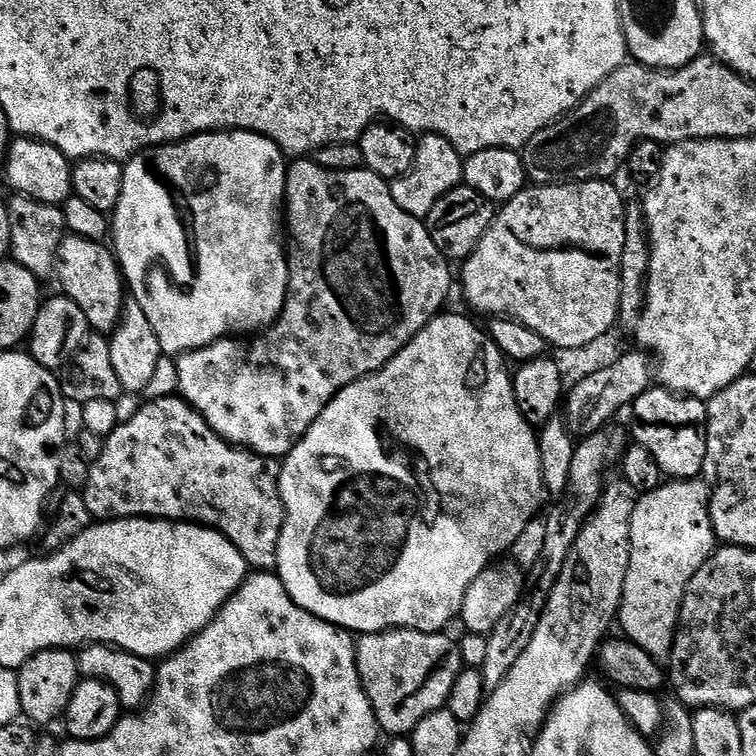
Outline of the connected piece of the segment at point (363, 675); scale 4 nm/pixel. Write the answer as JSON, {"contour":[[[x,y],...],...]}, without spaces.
{"contour":[[[394,628],[387,632],[369,632],[361,635],[356,640],[356,665],[358,666],[358,674],[362,686],[366,690],[366,698],[370,698],[370,706],[374,710],[376,720],[380,724],[381,733],[387,734],[392,738],[404,738],[413,732],[418,726],[418,722],[422,722],[422,718],[426,718],[432,712],[437,712],[439,708],[447,705],[450,698],[450,690],[454,690],[454,682],[458,678],[462,667],[460,658],[460,645],[455,639],[451,640],[450,637],[444,636],[448,634],[441,634],[440,632],[415,632],[412,628]]]}

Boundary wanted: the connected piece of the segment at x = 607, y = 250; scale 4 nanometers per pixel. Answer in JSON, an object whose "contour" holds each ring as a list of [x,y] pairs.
{"contour":[[[582,180],[578,184],[545,184],[543,186],[525,186],[522,191],[497,211],[496,220],[486,230],[482,242],[472,251],[471,256],[463,261],[464,296],[468,304],[476,312],[481,312],[487,318],[507,318],[517,320],[522,326],[542,334],[553,349],[585,346],[602,334],[615,329],[620,315],[620,263],[626,230],[624,229],[624,214],[626,203],[620,197],[618,189],[608,180]]]}

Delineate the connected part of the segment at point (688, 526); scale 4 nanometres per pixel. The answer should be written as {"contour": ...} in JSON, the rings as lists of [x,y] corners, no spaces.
{"contour":[[[703,479],[695,480],[672,480],[664,482],[659,488],[650,493],[641,495],[636,502],[636,509],[632,515],[630,522],[630,566],[626,570],[626,582],[622,590],[622,602],[620,603],[620,615],[618,617],[618,628],[621,628],[623,635],[627,639],[633,640],[638,646],[642,646],[642,650],[646,650],[646,654],[657,658],[667,658],[672,655],[672,644],[676,641],[676,630],[680,626],[680,611],[682,610],[682,602],[686,594],[686,586],[690,582],[690,578],[694,578],[694,574],[698,574],[698,570],[702,570],[702,566],[711,557],[712,553],[718,547],[716,531],[712,528],[712,519],[708,513],[708,497],[710,488],[707,483],[703,484]]]}

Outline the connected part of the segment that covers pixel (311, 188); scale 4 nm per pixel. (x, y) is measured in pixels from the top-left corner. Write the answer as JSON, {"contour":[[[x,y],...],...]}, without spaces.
{"contour":[[[296,158],[288,166],[288,191],[286,193],[286,255],[288,257],[288,297],[279,318],[270,328],[263,329],[251,338],[225,338],[215,340],[204,348],[196,348],[186,352],[176,360],[178,370],[178,392],[184,401],[190,405],[217,434],[229,444],[248,448],[259,456],[283,458],[293,452],[296,443],[310,430],[310,426],[326,410],[326,406],[341,390],[356,380],[380,371],[398,355],[399,352],[415,338],[433,316],[441,315],[444,303],[448,300],[448,291],[452,288],[452,272],[449,261],[440,253],[438,246],[434,246],[434,238],[430,238],[425,221],[406,214],[394,202],[389,181],[378,174],[368,171],[367,168],[339,172],[326,170],[318,166],[315,159]]]}

